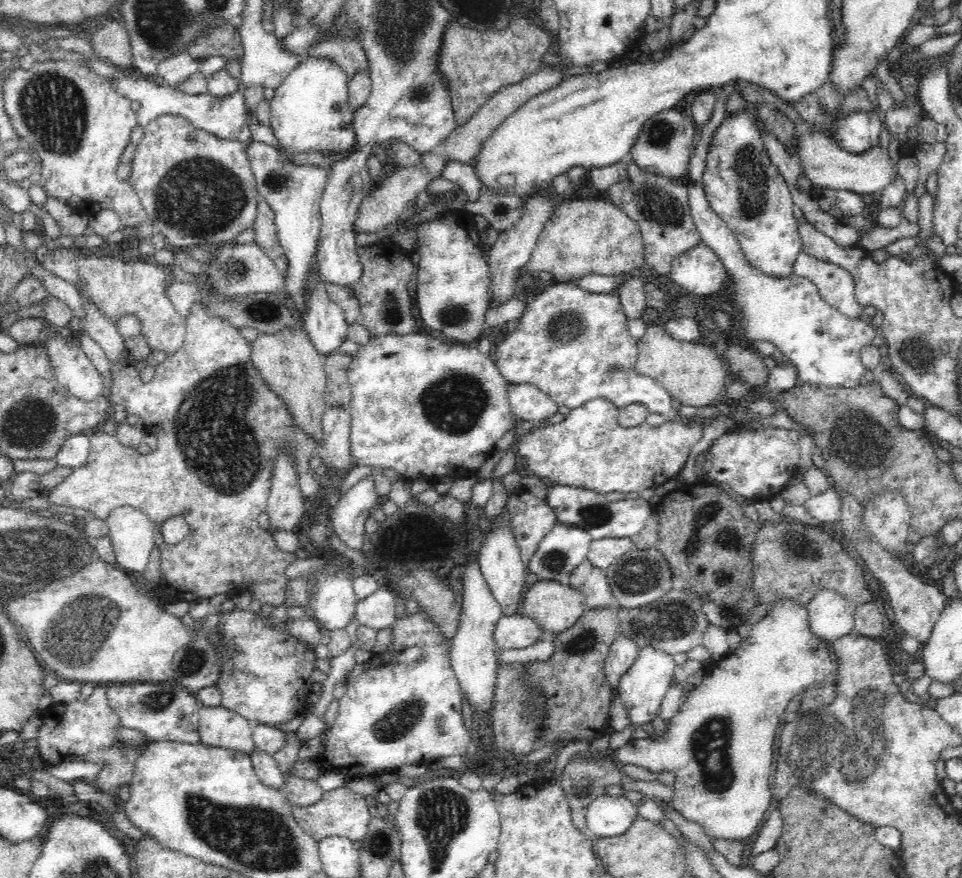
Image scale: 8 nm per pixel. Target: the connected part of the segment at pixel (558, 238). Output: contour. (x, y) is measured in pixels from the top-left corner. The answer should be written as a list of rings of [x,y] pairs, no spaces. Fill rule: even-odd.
[[[607,199],[564,201],[544,224],[531,250],[528,270],[551,272],[560,281],[601,274],[618,276],[637,272],[645,263],[641,230],[635,221]]]

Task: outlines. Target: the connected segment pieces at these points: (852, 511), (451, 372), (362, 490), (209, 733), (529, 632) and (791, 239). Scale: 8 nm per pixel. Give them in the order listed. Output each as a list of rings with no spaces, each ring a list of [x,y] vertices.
[[[837,490],[841,497],[841,520],[844,527],[846,537],[852,540],[851,544],[855,550],[858,550],[860,556],[865,559],[866,568],[876,577],[886,589],[890,597],[891,607],[895,612],[895,621],[905,630],[906,634],[910,634],[924,644],[929,635],[933,631],[934,625],[941,616],[941,612],[945,607],[946,597],[939,583],[924,584],[917,576],[916,570],[910,570],[904,564],[899,563],[897,559],[886,552],[881,544],[870,540],[864,536],[862,532],[862,517],[865,514],[865,508],[860,500],[856,500],[854,496]]]
[[[417,332],[413,334],[391,334],[374,336],[366,342],[358,351],[352,355],[352,363],[347,371],[347,382],[351,387],[351,431],[350,431],[350,451],[353,452],[353,462],[360,466],[380,466],[383,469],[391,468],[400,474],[402,479],[410,481],[427,479],[429,482],[440,480],[444,476],[450,479],[468,477],[477,471],[484,462],[478,462],[478,454],[493,454],[496,450],[496,442],[510,430],[512,425],[512,412],[508,400],[507,391],[510,387],[490,359],[489,354],[482,354],[477,348],[477,344],[462,346],[458,344],[444,344],[438,336],[433,336],[429,332]]]
[[[373,475],[362,478],[335,500],[331,510],[332,530],[348,548],[363,549],[365,522],[379,497],[374,480]]]
[[[222,705],[199,710],[198,734],[203,745],[250,754],[256,748],[252,730],[251,722]]]
[[[516,612],[514,615],[500,618],[494,626],[493,639],[498,650],[520,650],[545,639],[548,633],[551,632],[538,626],[534,619]]]
[[[754,105],[748,110],[740,110],[733,115],[726,114],[709,143],[702,185],[714,212],[735,234],[747,264],[763,276],[790,277],[793,274],[794,261],[803,251],[802,237],[799,235],[798,220],[794,217],[792,191],[778,167],[770,162],[766,147],[762,146],[760,126]]]

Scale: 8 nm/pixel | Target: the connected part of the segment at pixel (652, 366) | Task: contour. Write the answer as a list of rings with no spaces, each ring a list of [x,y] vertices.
[[[663,323],[650,326],[637,343],[639,354],[633,370],[659,383],[672,398],[686,406],[711,406],[725,390],[728,367],[710,347],[702,343],[680,341],[666,331]]]

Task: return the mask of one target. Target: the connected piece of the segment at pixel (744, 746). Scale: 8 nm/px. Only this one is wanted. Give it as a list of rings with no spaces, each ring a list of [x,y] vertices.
[[[778,599],[736,649],[707,669],[702,682],[685,696],[678,714],[671,718],[658,739],[631,738],[624,746],[614,749],[614,757],[623,765],[636,764],[656,773],[674,772],[673,808],[682,817],[686,816],[687,821],[698,825],[704,837],[744,844],[773,803],[774,734],[781,724],[778,719],[786,713],[792,697],[802,694],[803,688],[810,683],[822,679],[829,679],[834,685],[837,679],[837,660],[831,643],[811,632],[806,606]]]

